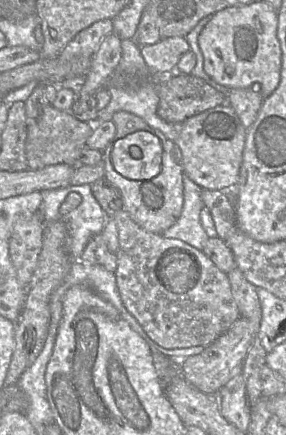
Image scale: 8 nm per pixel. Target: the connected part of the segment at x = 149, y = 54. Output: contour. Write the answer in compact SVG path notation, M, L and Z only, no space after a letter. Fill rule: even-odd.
M185 37L161 39L155 44L140 47L141 55L151 75L168 76L176 73L176 66L190 46Z

